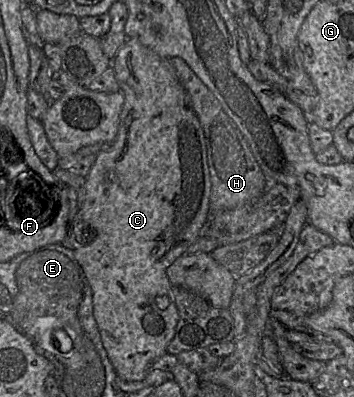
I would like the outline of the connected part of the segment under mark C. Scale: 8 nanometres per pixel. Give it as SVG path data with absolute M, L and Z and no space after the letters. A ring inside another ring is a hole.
M137 39L128 40L111 60L111 69L124 95L125 101L120 114L120 123L116 138L111 146L98 154L92 168L85 176L85 186L82 196L77 201L77 212L71 220L64 246L73 249L73 254L83 270L87 284L92 293L92 315L101 335L102 344L118 377L126 381L141 381L151 368L151 363L167 353L167 346L173 339L179 320L177 307L173 296L173 286L166 274L167 268L180 256L189 252L189 239L196 238L204 224L207 230L223 230L235 233L241 230L247 220L251 205L236 209L211 212L211 177L210 177L210 144L208 132L202 126L195 109L196 99L185 89L171 62L149 48L142 45Z

